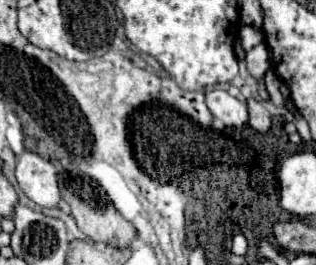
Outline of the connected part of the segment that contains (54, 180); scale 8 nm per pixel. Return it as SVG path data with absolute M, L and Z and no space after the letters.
M34 152L18 156L16 178L22 192L42 208L58 208L62 194L58 188L58 172L50 160Z

